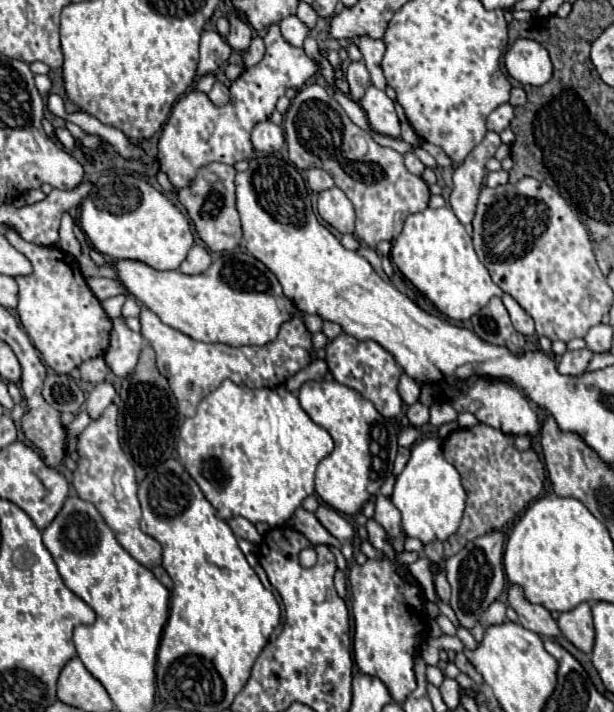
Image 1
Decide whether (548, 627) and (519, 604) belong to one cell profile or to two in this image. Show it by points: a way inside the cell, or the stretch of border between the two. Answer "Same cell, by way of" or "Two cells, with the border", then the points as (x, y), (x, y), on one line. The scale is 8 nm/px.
Same cell, by way of (534, 618)

